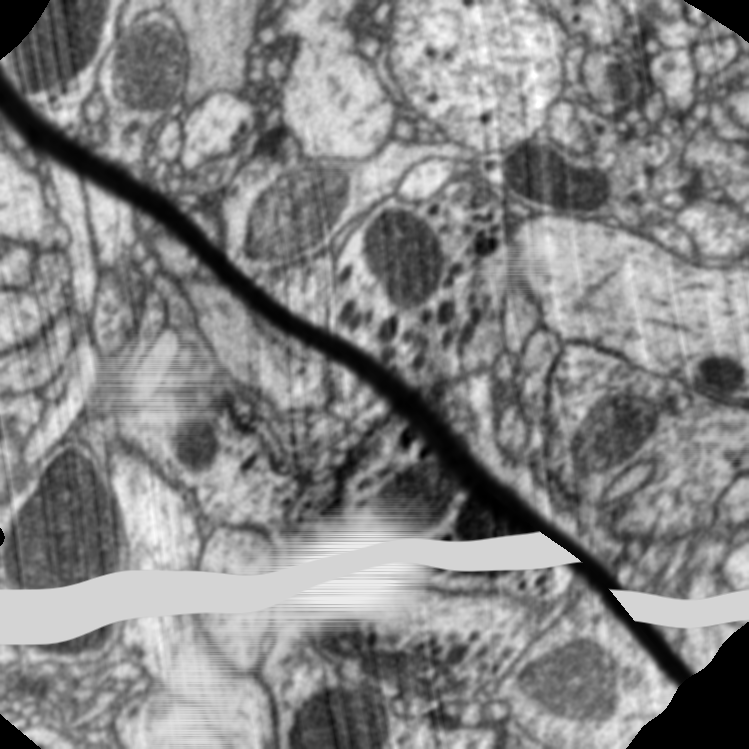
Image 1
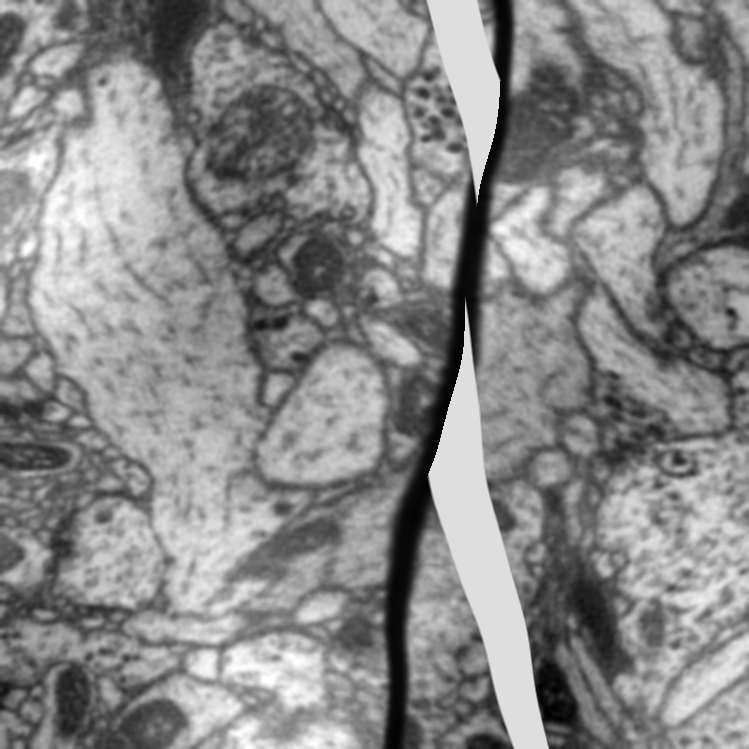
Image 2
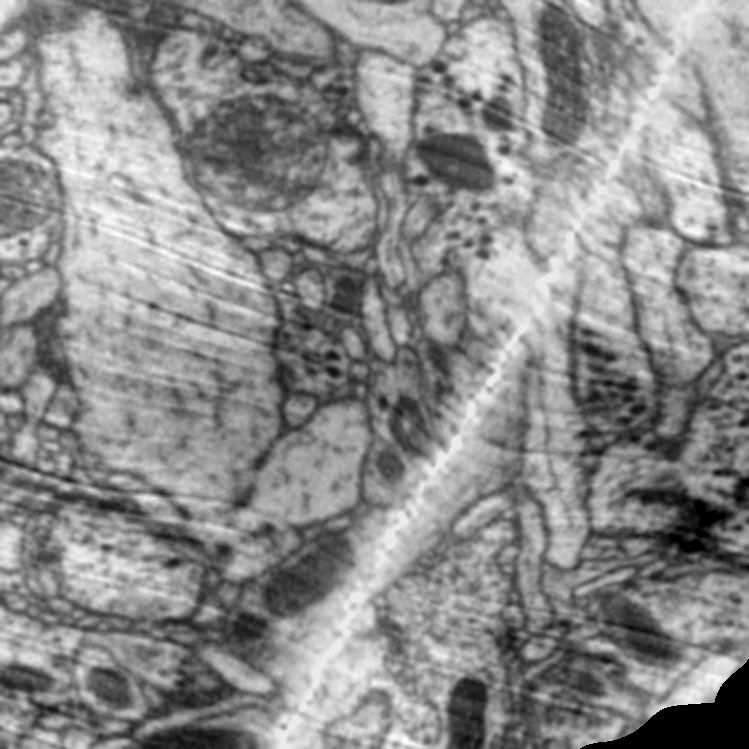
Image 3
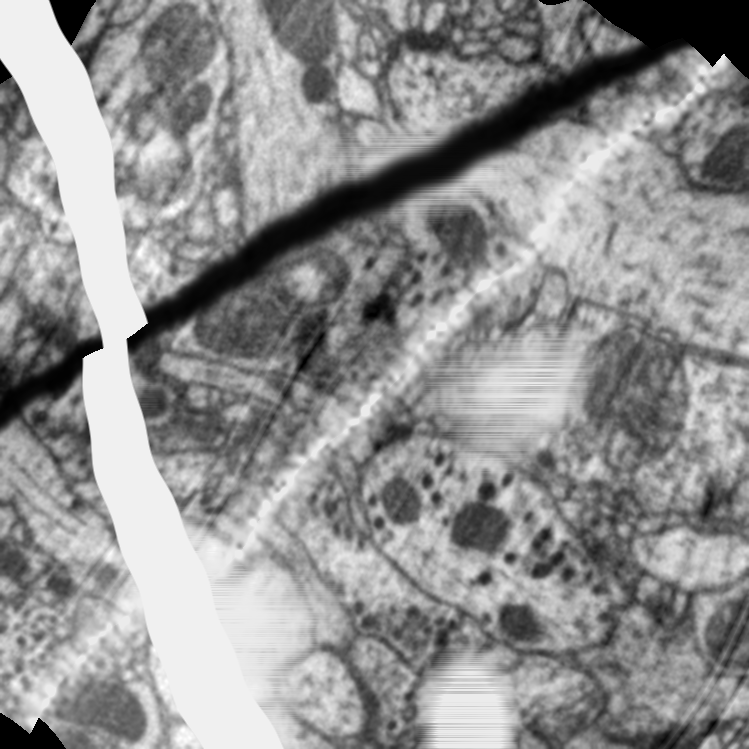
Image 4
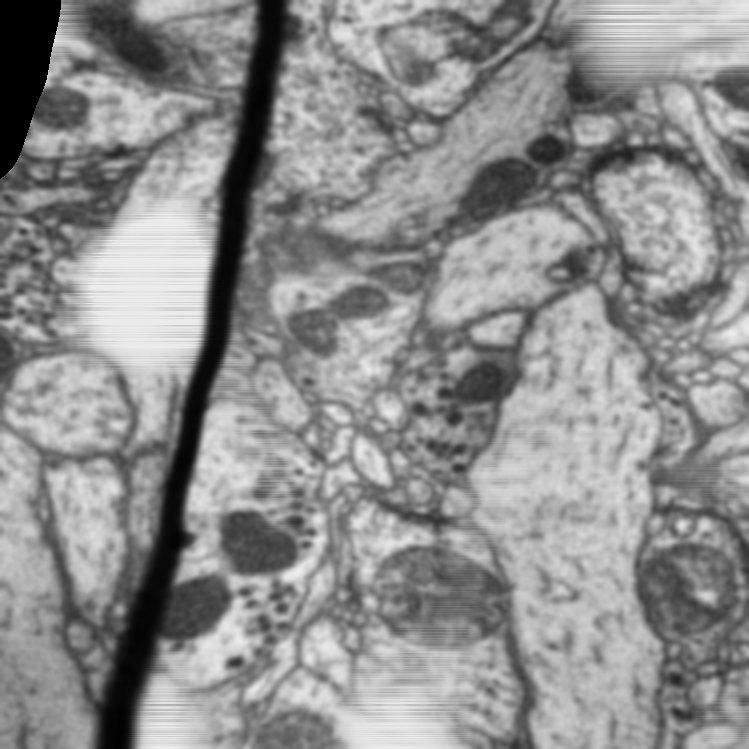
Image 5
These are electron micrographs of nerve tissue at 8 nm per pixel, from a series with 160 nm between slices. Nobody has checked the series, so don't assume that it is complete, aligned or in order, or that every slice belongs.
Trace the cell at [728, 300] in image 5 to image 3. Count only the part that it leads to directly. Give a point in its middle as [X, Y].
[6, 551]

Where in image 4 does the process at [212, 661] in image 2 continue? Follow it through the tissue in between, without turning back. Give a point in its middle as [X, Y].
[354, 90]

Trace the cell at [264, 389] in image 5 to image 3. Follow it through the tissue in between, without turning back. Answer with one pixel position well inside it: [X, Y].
[442, 308]

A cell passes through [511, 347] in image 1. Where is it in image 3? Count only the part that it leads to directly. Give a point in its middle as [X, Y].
[277, 264]

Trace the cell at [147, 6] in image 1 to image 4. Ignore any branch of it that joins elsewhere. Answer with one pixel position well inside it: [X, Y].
[133, 1]

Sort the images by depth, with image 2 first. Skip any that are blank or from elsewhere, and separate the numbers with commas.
2, 3, 5, 4, 1

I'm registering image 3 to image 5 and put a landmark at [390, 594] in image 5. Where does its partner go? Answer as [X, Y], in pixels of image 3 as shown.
[309, 142]

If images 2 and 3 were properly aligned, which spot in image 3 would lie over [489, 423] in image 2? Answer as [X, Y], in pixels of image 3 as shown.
[479, 465]

